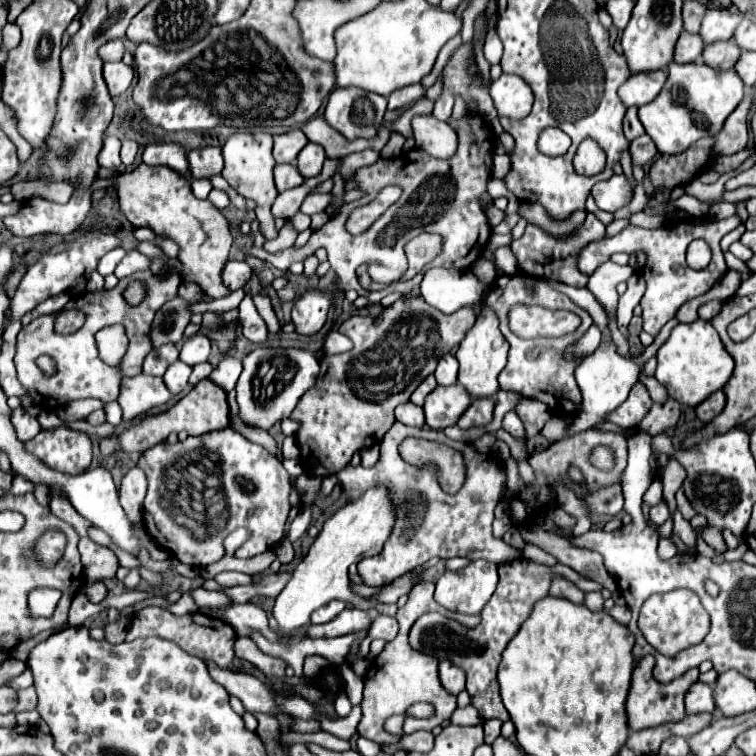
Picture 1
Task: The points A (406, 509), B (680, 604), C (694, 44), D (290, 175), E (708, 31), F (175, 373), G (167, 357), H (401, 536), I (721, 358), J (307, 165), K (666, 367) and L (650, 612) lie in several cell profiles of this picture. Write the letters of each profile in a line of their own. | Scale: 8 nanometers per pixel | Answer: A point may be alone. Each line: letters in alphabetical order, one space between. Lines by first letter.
A H
B L
C
D
E
F
G
I K
J

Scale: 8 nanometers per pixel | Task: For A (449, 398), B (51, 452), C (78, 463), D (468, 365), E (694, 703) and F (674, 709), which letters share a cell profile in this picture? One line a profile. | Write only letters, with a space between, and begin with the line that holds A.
A
B C
D
E
F

